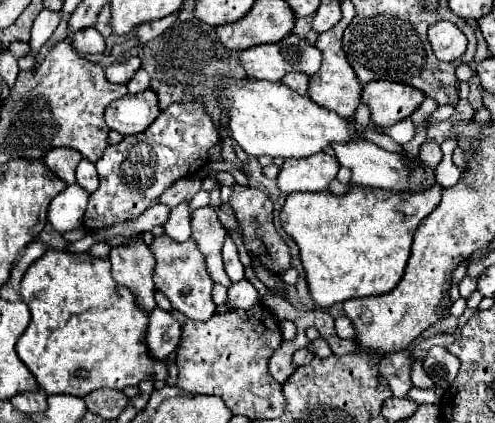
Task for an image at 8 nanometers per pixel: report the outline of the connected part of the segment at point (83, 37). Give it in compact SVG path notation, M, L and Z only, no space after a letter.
M87 27L87 29L75 31L73 47L79 53L95 55L95 53L103 53L105 51L105 39L103 39L103 35L95 27Z

